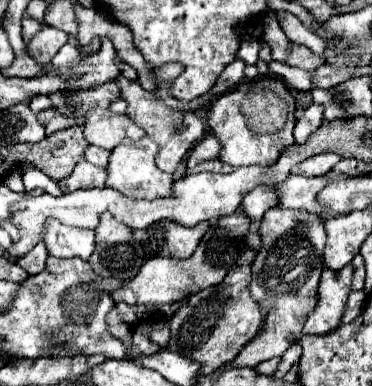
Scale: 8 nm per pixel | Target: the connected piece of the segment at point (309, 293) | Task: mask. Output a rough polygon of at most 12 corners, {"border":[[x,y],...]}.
{"border":[[270,208],[250,294],[268,306],[236,368],[280,358],[316,306],[324,222]]}

